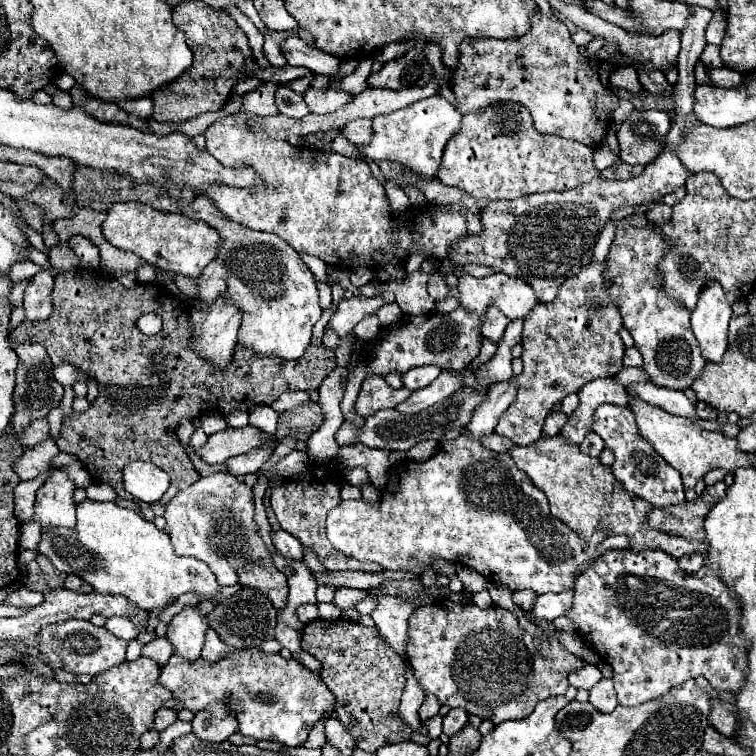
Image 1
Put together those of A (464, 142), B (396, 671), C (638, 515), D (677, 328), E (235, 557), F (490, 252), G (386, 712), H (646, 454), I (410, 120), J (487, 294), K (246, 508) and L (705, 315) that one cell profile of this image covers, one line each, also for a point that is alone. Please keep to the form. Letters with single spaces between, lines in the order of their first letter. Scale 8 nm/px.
A
B G
C
D
E K
F
H
I
J
L

